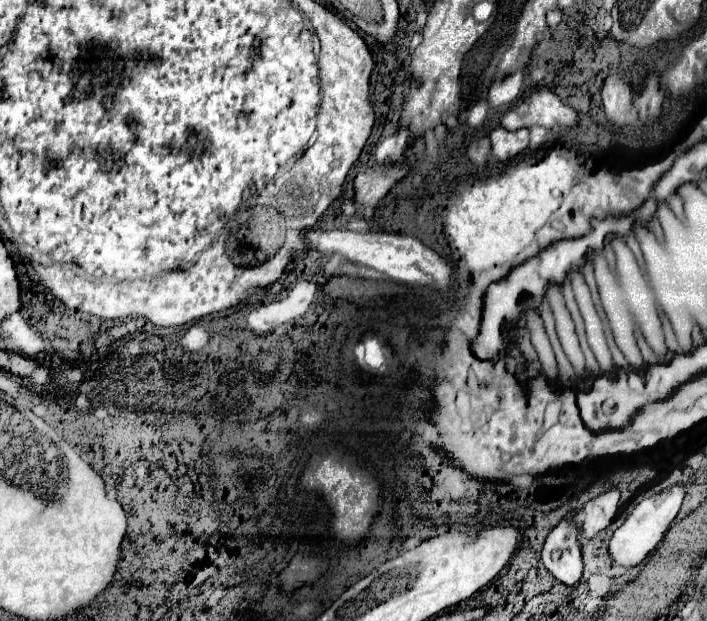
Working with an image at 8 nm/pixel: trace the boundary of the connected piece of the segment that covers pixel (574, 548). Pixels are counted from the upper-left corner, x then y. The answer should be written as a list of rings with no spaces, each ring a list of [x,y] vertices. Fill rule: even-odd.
[[[569,514],[557,528],[551,530],[541,552],[545,568],[565,586],[575,588],[583,576],[579,530],[575,528],[573,514]]]

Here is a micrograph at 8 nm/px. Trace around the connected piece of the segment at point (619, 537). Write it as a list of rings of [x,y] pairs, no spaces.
[[[671,486],[651,498],[645,498],[643,502],[639,502],[635,506],[635,510],[629,514],[629,518],[623,522],[623,526],[617,528],[613,538],[609,540],[609,558],[623,568],[639,566],[653,552],[653,548],[663,540],[663,534],[669,530],[671,522],[675,520],[677,512],[681,508],[683,496],[685,496],[683,486]]]

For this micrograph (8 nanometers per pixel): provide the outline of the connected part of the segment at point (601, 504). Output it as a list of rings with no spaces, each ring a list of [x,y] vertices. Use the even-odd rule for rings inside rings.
[[[609,490],[609,492],[593,498],[591,502],[587,502],[583,508],[581,538],[591,540],[595,534],[605,530],[613,522],[615,514],[617,514],[617,506],[619,506],[617,490]]]

